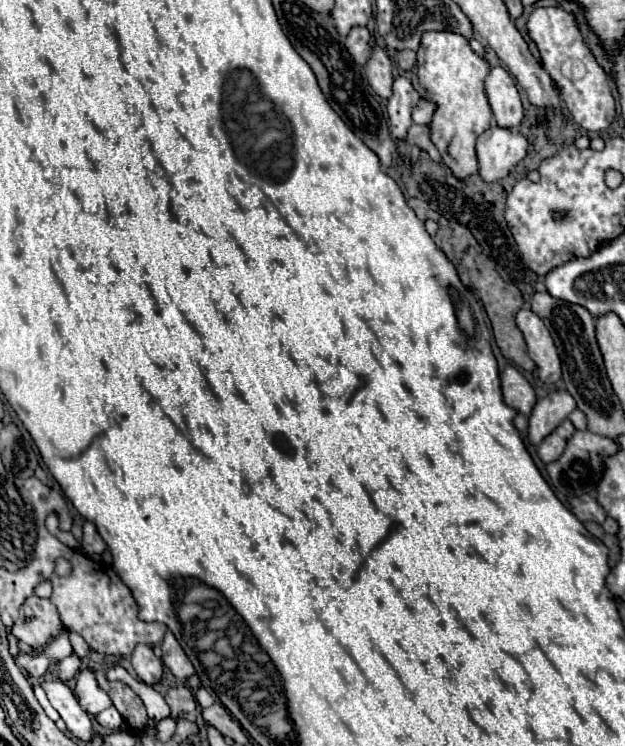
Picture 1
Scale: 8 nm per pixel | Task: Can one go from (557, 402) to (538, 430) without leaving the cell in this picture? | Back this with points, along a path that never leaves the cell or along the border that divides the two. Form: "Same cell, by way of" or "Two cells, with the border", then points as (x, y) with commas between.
Same cell, by way of (543, 413)

